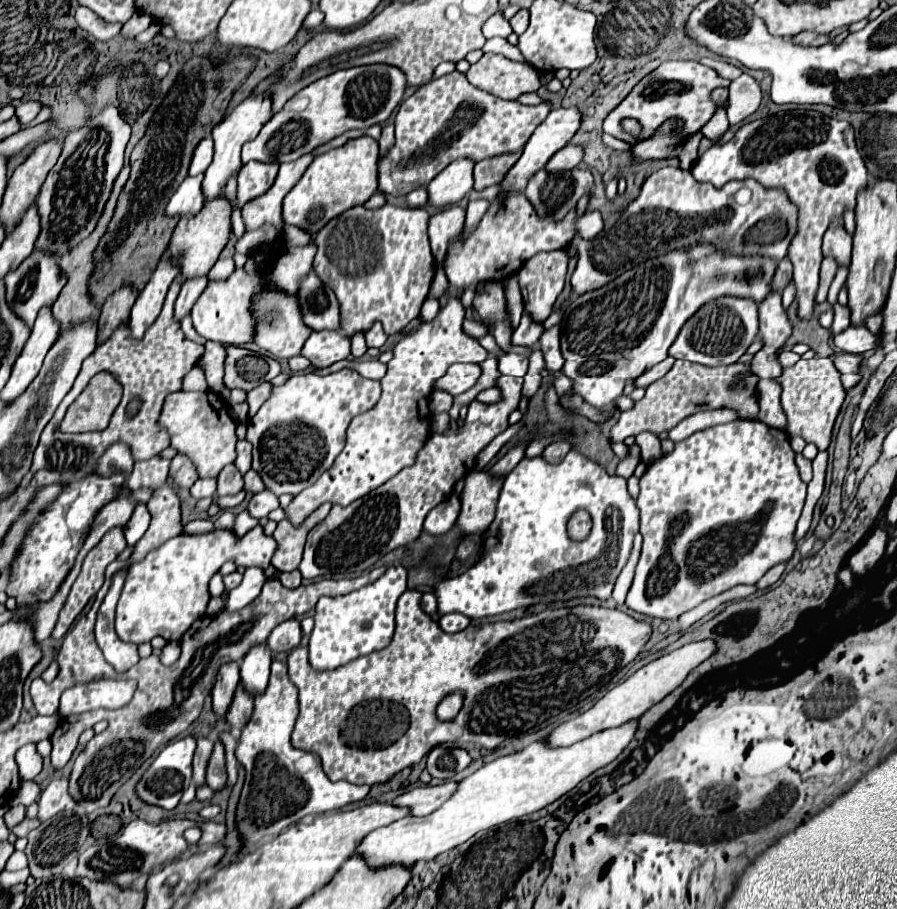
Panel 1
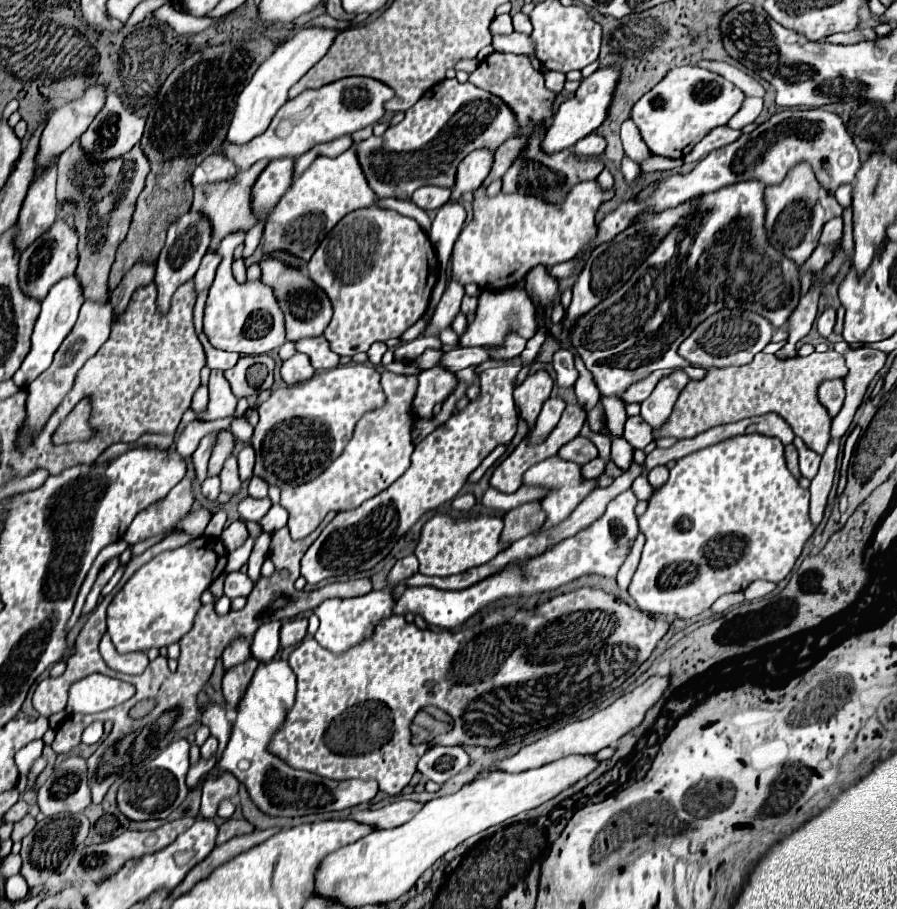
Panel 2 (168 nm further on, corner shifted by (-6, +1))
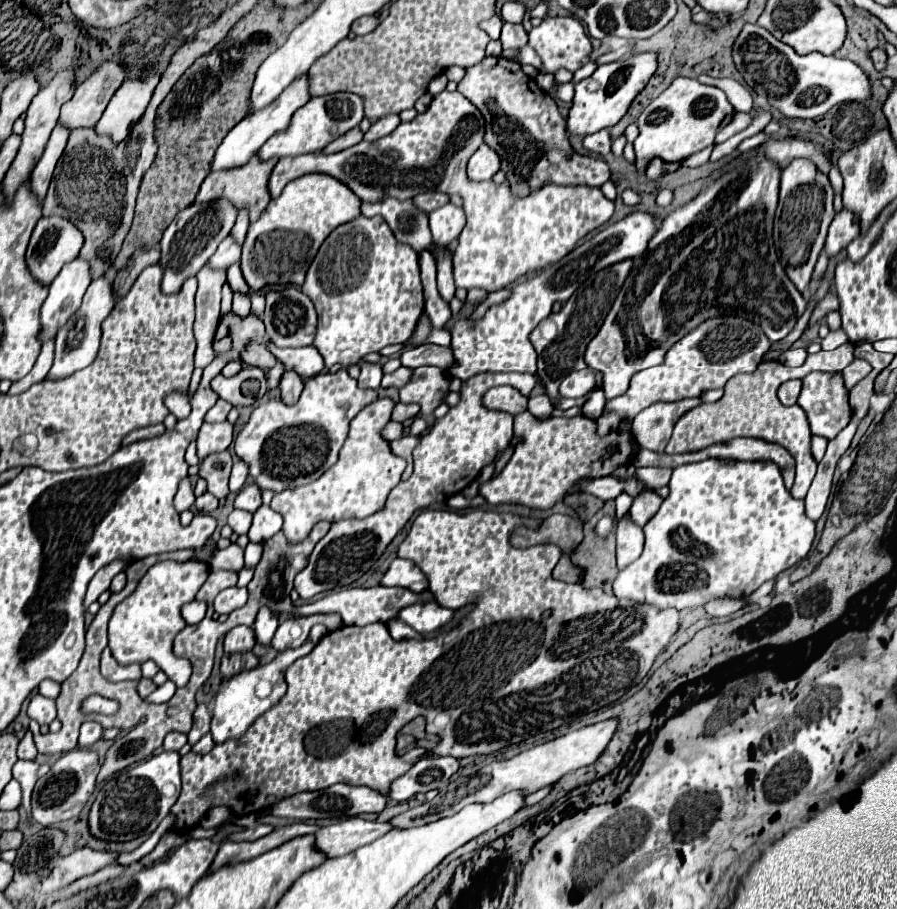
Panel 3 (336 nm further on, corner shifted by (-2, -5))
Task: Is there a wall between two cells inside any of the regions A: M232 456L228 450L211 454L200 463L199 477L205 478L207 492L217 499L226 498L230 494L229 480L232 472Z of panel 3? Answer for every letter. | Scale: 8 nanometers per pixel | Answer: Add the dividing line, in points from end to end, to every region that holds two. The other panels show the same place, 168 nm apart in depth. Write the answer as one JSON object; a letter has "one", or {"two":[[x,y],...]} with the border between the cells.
{"A":"one"}

